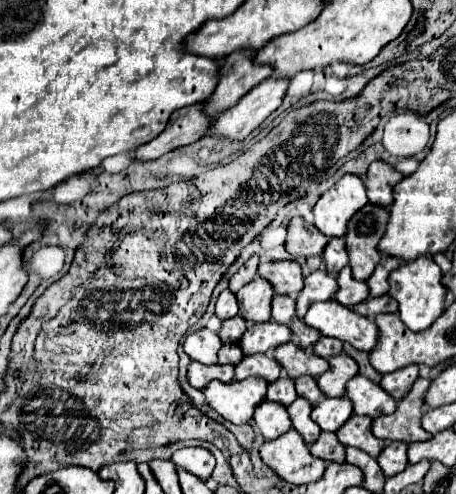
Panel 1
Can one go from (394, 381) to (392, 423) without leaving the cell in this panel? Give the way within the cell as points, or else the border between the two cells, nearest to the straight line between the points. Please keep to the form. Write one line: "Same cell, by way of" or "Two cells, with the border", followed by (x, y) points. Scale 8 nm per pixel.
Two cells, with the border (400, 401), (407, 394), (409, 394), (410, 389), (413, 387), (413, 384), (417, 381), (417, 378), (419, 377)

